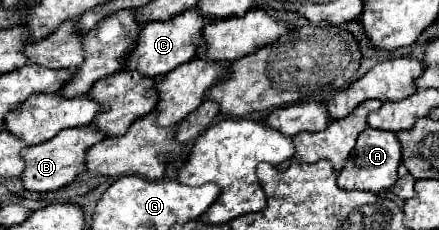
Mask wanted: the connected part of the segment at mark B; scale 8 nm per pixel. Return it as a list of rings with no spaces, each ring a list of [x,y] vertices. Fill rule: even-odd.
[[[86,125],[86,127],[72,127],[72,129],[64,129],[60,131],[56,137],[52,137],[50,141],[26,147],[22,151],[22,157],[26,161],[26,171],[24,171],[24,187],[28,191],[56,191],[68,183],[72,183],[76,177],[86,173],[86,151],[98,143],[106,139],[106,135],[102,131],[98,131],[94,125]]]

